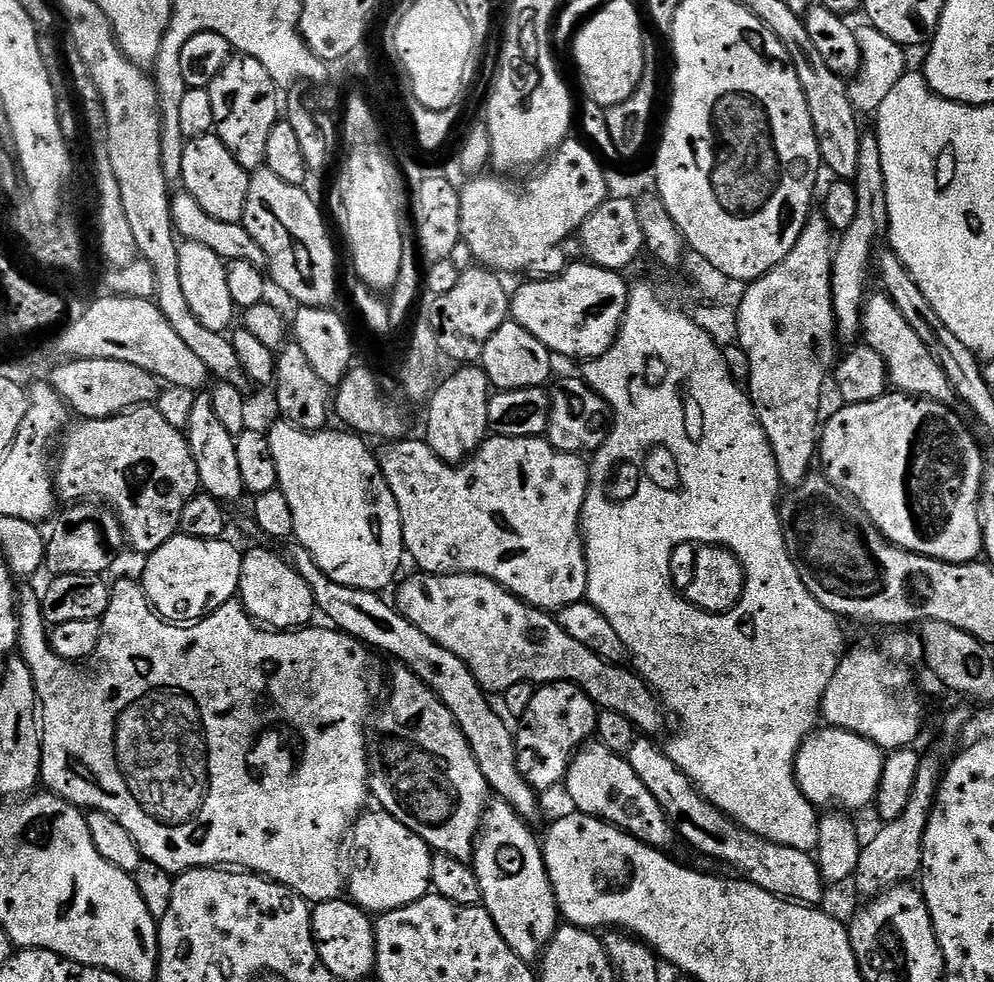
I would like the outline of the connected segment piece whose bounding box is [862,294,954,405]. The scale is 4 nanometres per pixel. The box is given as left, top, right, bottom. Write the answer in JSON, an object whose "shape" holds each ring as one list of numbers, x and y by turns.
{"shape":[[877,294,867,297,862,313,862,340,867,347,882,354,882,362,886,362,888,378,893,389,909,396,937,400,940,404,953,403,954,393,946,374,942,374,942,366,934,362,930,350,926,350,918,334,914,334,914,329,906,323,906,318,898,314,898,306,894,306,888,296]]}

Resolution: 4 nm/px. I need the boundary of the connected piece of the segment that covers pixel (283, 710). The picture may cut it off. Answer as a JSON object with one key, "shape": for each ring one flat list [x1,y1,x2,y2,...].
{"shape":[[120,580,117,584,113,583,110,588,108,598,108,609,104,619,100,621,100,637,98,646,94,654,89,656,86,663,75,660,64,660,56,655,52,645,48,642,46,635,46,625,44,617,38,611,37,593,32,593,30,589,21,587,18,592,18,615,20,617,20,638,18,641,19,655,27,662,28,668,34,678,36,687,36,698,38,701,38,716,42,721,42,731,40,734,40,778,43,787,54,796,60,796,63,800,69,800,81,810,91,810,93,812,105,812,110,814,119,824,128,831,130,838,140,847,140,854,143,859,154,862,162,866,162,870,179,874,188,872,191,868,214,868,217,866,235,866,245,872,254,872,258,876,273,880,275,884,285,884,290,890,294,890,309,902,323,902,325,900,339,900,346,888,346,872,340,869,340,847,345,847,346,833,353,827,355,821,359,820,365,811,364,803,370,800,370,789,368,786,368,753,366,751,366,721,368,716,368,655,369,649,361,641,347,636,345,632,339,631,331,626,316,628,317,626,305,626,295,630,269,630,261,626,257,621,248,615,243,604,239,599,233,598,199,622,193,622,187,626,179,624,169,624,160,619,152,610,152,604,148,601,148,595,144,593,143,583,132,580]]}

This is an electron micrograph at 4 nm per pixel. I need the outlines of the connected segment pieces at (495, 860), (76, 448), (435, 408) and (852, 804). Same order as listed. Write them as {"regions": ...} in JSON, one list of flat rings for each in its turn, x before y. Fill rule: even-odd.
{"regions":[[[493,799,484,809,484,818,480,821,480,831,471,863,476,869,476,877,480,883,483,907,488,909,490,918,494,918,494,926,498,926,502,938,510,946,510,950,518,954,518,958,536,962,543,957,544,949,552,940,552,935,556,933,558,909,553,903,556,895,544,865,544,849,538,836,528,828,531,828,529,821,520,817,505,800]],[[137,406,129,410,129,412,120,412,116,416,110,418,102,418,101,420,85,420,81,419,80,424,76,424,67,429,68,437,64,440,64,445,60,448,60,461,54,464,54,483,55,491,58,493,59,499,64,502,88,502,96,501,101,505,110,506,111,511,115,512,116,519,119,520,121,528,124,529,124,539,136,552,144,552,150,554,154,550,158,550,170,539,180,532,180,515,186,506,186,502,190,502,190,498,194,498,201,491,200,479,198,478,198,466,194,462,194,454,188,445,188,437,183,431,174,426,170,426,170,422,166,422,166,418,162,418,162,414,154,406]],[[460,366,440,381,432,393,428,404,429,446,447,464,457,465,468,459,486,439,488,426,488,402,490,385,488,376,480,366]],[[824,726,813,731,801,744,796,754,796,781,802,794,811,804,816,805,817,809,843,810,845,813,853,814,852,812,866,807,867,804,871,805,875,801,876,792,880,788,885,759,885,753,874,742,841,728]]]}

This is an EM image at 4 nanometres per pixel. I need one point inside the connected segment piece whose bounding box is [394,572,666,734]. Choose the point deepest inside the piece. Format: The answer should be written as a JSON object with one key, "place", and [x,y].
{"place":[503,641]}

